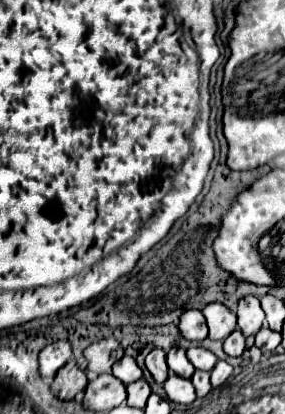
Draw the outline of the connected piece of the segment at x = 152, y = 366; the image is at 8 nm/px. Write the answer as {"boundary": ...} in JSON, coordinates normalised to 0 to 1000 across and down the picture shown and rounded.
{"boundary":[[[537,843],[537,848],[516,857],[509,882],[516,882],[523,901],[537,906],[537,915],[544,915],[551,925],[579,925],[579,915],[593,911],[593,886],[586,886],[579,848],[572,848],[572,843]]]}

